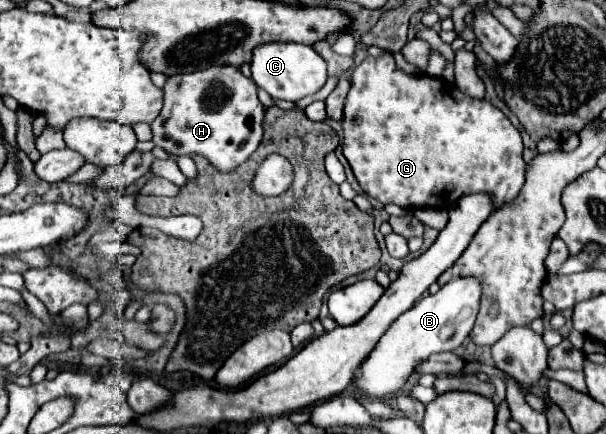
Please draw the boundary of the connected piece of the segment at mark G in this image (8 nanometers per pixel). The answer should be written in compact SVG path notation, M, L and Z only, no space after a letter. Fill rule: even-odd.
M384 54L380 58L374 58L374 56L368 56L360 66L354 68L352 72L352 88L348 92L348 98L346 98L346 106L344 106L344 120L342 120L342 126L344 126L344 142L342 142L342 152L344 152L344 158L348 160L360 188L376 198L378 202L382 204L396 204L400 208L410 208L410 210L416 210L416 208L426 208L426 206L432 206L432 208L450 208L452 204L456 204L458 198L466 196L466 194L472 194L472 192L490 192L494 194L494 208L502 208L504 204L512 202L520 188L524 186L524 168L526 168L526 162L522 160L522 138L520 138L520 132L512 126L512 122L496 108L492 106L488 100L478 100L478 98L472 98L464 92L460 92L454 84L442 80L442 78L434 78L434 76L408 76L406 72L398 70L392 54Z

